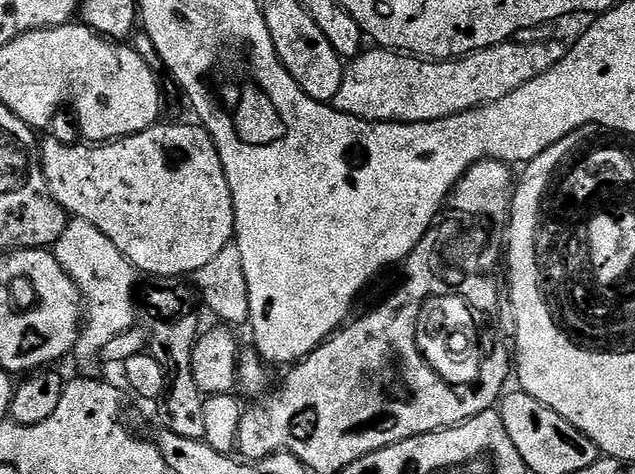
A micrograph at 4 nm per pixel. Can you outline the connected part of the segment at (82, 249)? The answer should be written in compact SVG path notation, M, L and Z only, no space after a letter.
M69 221L55 244L54 253L58 264L62 264L64 271L76 281L82 299L80 338L72 349L71 357L76 358L77 364L80 365L79 377L100 378L106 344L137 325L138 271L125 254L114 248L114 240L110 240L110 236L106 236L89 222Z

